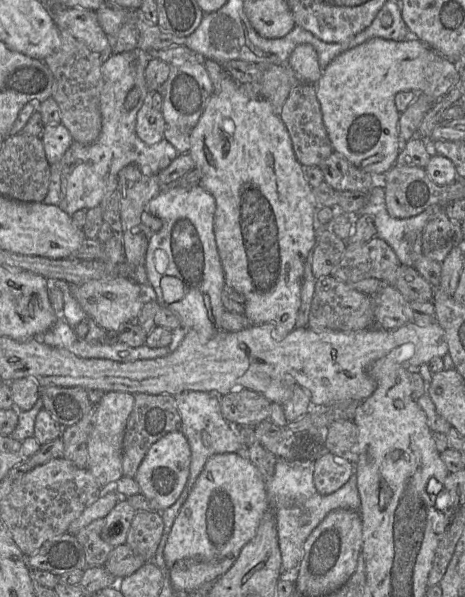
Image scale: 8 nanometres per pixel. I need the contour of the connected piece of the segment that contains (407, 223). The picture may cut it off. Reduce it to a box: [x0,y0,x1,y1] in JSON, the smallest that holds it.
[352,185,442,267]

